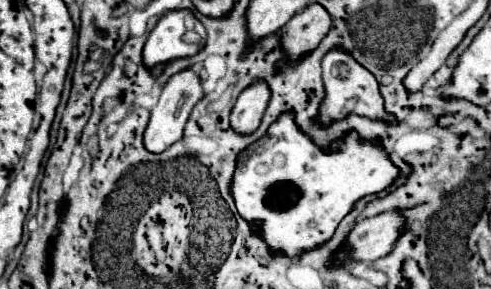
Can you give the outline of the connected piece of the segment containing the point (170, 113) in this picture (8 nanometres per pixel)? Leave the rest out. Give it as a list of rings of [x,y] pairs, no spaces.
[[[183,70],[175,76],[171,76],[171,80],[163,86],[161,96],[157,106],[151,110],[151,120],[149,126],[143,134],[143,144],[149,152],[153,154],[161,154],[165,152],[171,144],[175,144],[177,140],[183,138],[183,126],[191,114],[191,108],[203,98],[203,90],[201,90],[201,80],[193,70]]]

